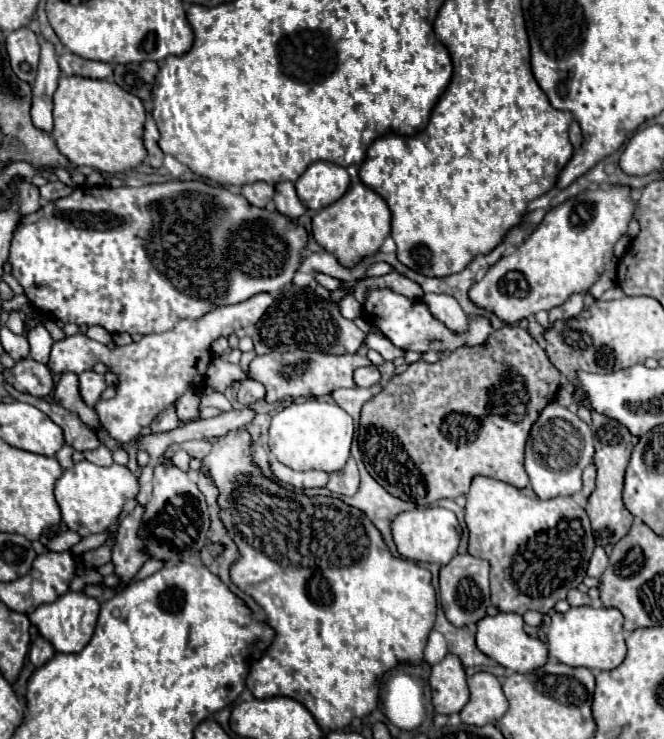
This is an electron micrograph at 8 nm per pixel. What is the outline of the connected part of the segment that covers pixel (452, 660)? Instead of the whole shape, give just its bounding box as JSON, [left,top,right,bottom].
[430,655,468,715]

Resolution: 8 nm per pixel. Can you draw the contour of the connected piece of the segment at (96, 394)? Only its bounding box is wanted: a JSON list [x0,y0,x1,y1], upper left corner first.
[78,371,106,407]

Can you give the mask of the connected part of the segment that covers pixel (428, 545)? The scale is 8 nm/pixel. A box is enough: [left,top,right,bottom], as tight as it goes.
[392,507,460,565]

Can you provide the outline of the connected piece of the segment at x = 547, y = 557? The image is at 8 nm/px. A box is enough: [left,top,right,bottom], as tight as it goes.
[466,475,596,615]

